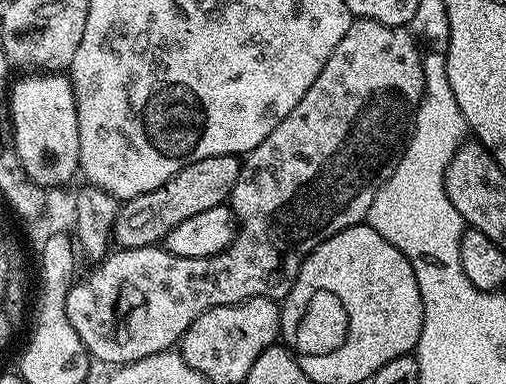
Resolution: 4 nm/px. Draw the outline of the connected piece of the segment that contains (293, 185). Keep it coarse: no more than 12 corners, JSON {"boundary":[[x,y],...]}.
{"boundary":[[355,19],[242,160],[213,257],[112,250],[68,289],[90,358],[286,299],[360,226],[423,96],[407,27]]}

